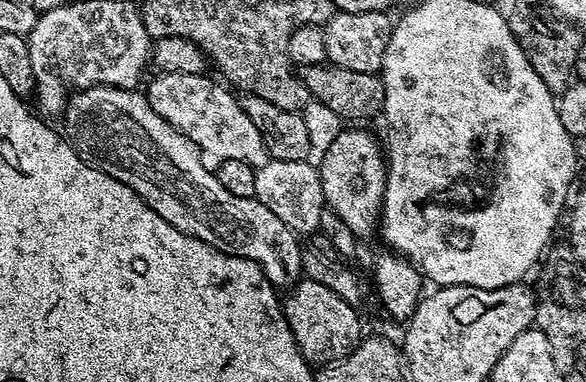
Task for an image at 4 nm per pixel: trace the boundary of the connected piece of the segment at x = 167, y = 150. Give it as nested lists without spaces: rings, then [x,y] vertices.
[[[89,85],[81,88],[79,91],[67,98],[66,108],[62,114],[64,125],[68,128],[66,132],[67,140],[73,149],[80,154],[82,160],[88,162],[89,165],[100,169],[106,175],[110,175],[114,179],[118,179],[126,187],[130,187],[137,195],[143,199],[146,204],[158,215],[162,215],[162,219],[166,219],[166,223],[170,223],[178,231],[182,231],[186,235],[190,235],[194,239],[202,239],[202,243],[206,243],[210,247],[214,247],[223,253],[229,253],[231,257],[241,257],[242,259],[250,259],[254,263],[260,265],[260,270],[266,275],[269,286],[284,285],[283,287],[291,287],[301,280],[304,273],[304,253],[296,240],[297,234],[293,229],[286,227],[278,219],[278,215],[274,215],[274,211],[270,211],[261,201],[257,201],[255,197],[239,197],[238,195],[230,195],[230,191],[226,191],[226,187],[222,187],[222,183],[218,183],[215,172],[204,163],[204,154],[200,149],[188,138],[184,133],[175,129],[171,123],[162,115],[158,115],[158,111],[154,111],[154,107],[148,102],[147,96],[143,92],[137,91],[135,88],[120,89],[118,86],[112,85]]]

